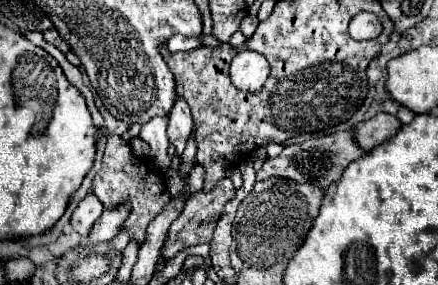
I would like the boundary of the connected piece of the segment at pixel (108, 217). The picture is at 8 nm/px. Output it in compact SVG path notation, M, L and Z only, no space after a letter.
M122 203L122 207L112 207L112 209L104 209L104 213L100 215L100 219L94 223L90 235L88 235L88 245L96 245L102 241L110 241L112 237L118 235L126 215L130 215L130 207L126 207L126 203Z

